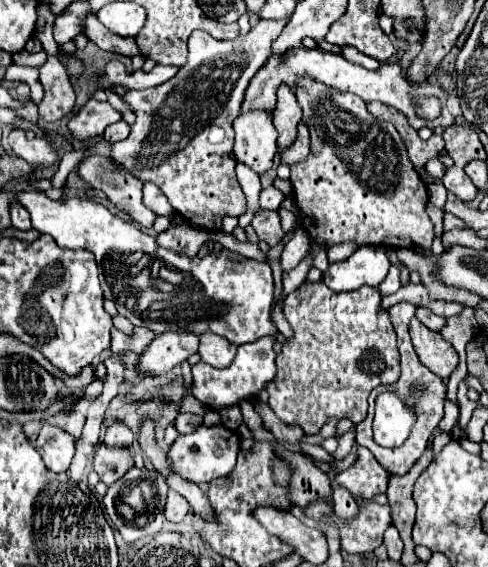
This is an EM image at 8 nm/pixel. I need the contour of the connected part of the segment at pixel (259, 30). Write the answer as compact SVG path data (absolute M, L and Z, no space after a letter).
M286 18L258 20L248 34L226 42L214 40L208 32L196 30L188 38L188 50L190 50L188 62L178 70L178 74L172 80L140 92L128 90L124 96L124 100L132 106L136 114L136 122L132 126L130 136L112 146L112 158L124 164L124 168L128 168L142 182L150 180L158 184L158 188L166 194L172 208L196 228L218 232L222 228L224 216L238 218L246 212L246 198L234 170L236 158L232 154L232 146L234 146L232 122L240 114L240 104L250 78L270 58L272 42L280 36L286 22L288 22Z

